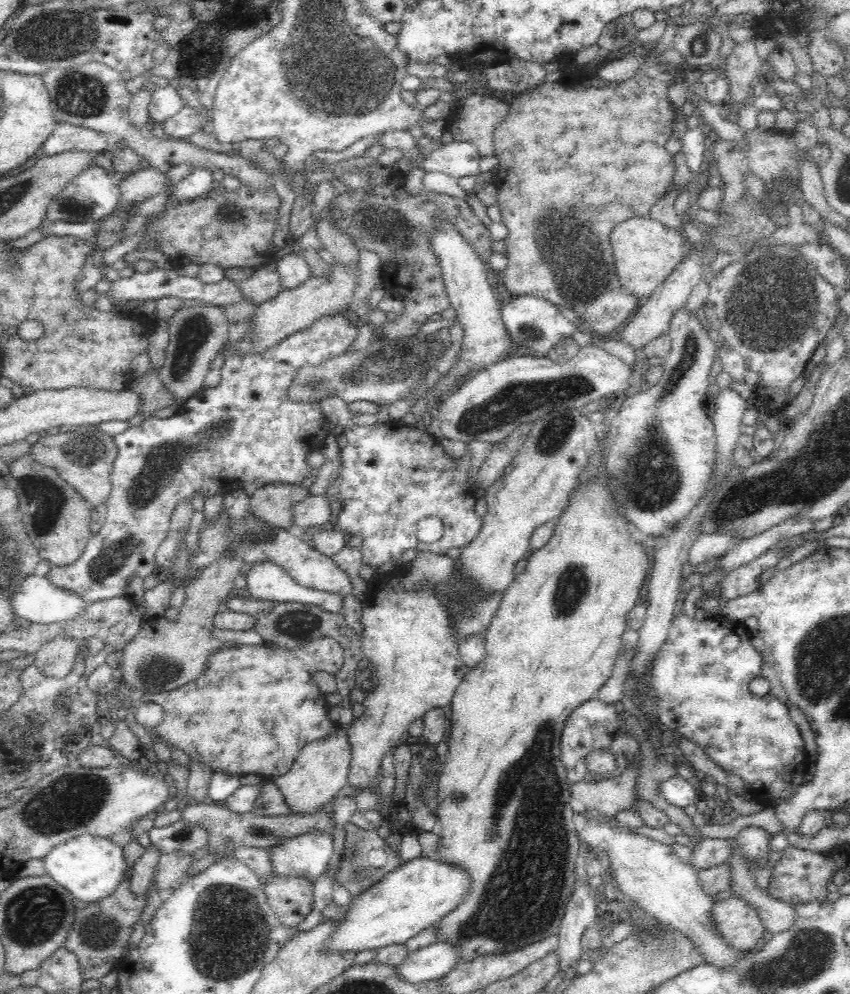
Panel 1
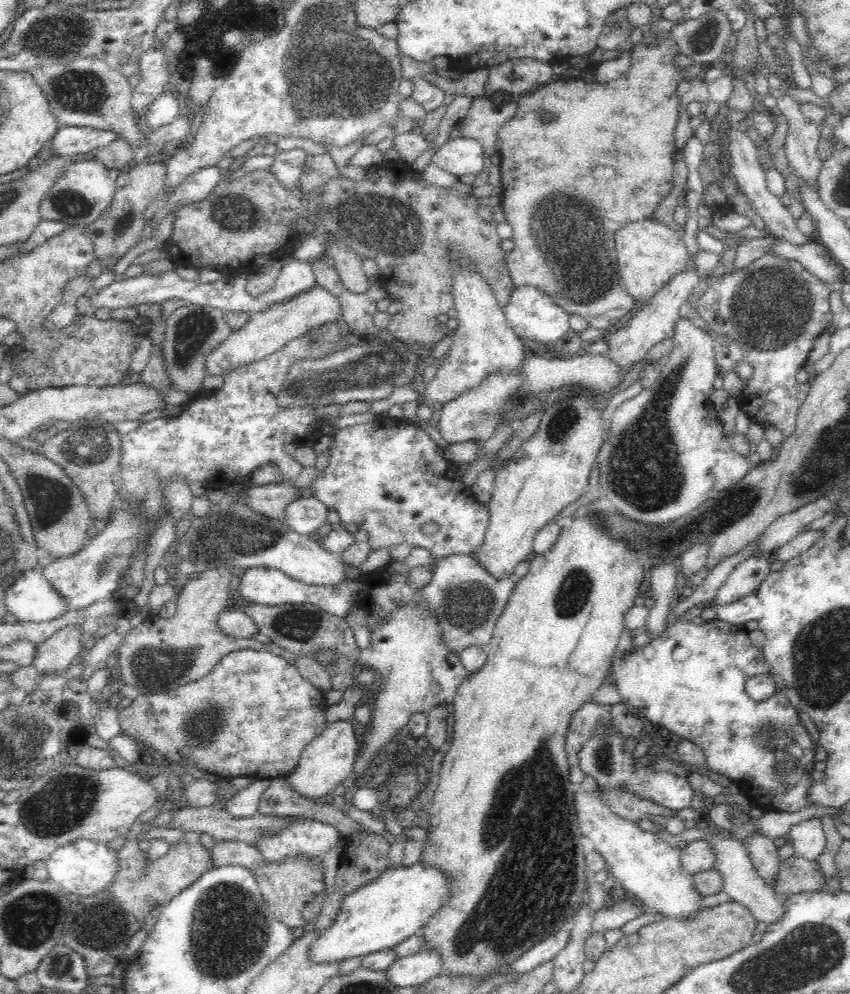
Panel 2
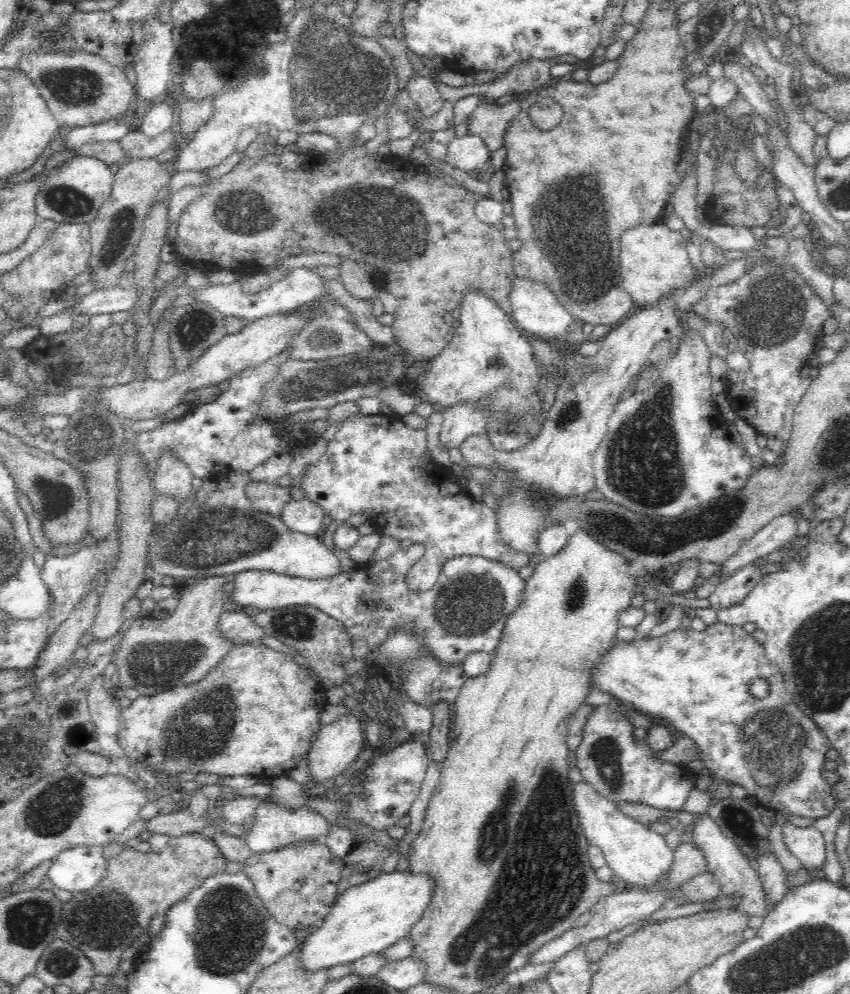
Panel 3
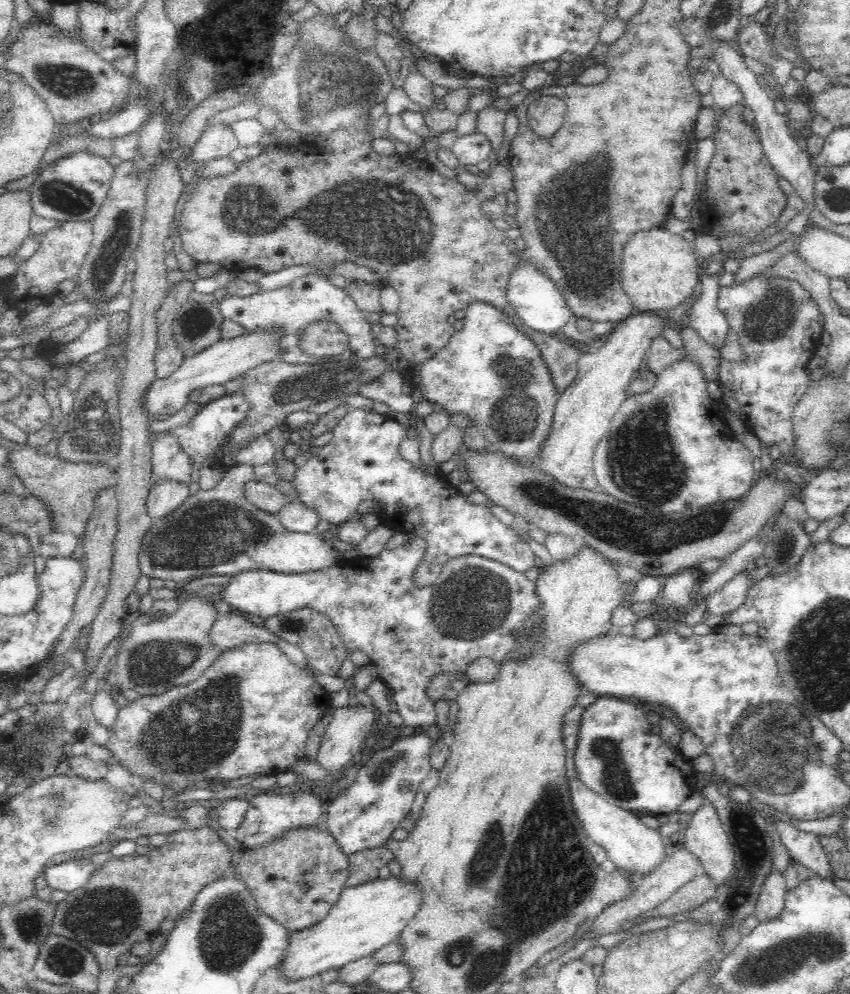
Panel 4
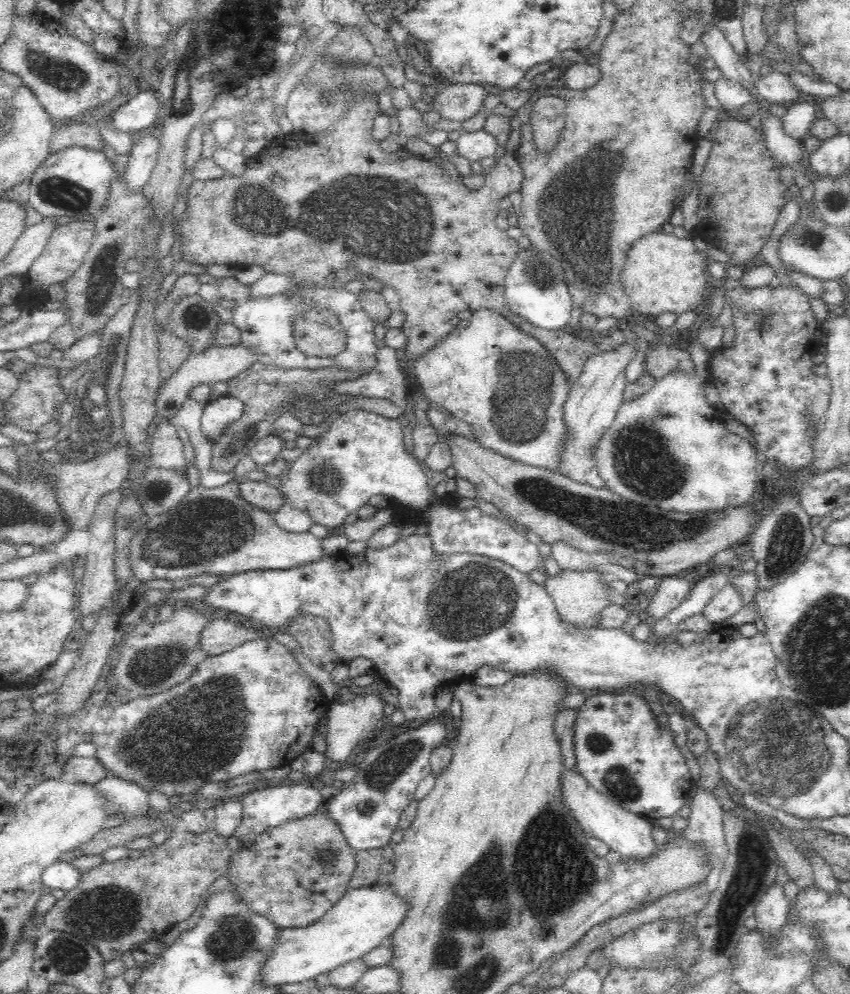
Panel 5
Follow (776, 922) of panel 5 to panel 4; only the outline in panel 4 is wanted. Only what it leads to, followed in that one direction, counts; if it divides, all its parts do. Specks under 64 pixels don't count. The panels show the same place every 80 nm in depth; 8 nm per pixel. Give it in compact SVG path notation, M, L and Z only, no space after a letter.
M770 870L764 880L764 885L755 906L755 916L760 922L776 918L784 908L785 896L788 892L786 880L782 872Z

